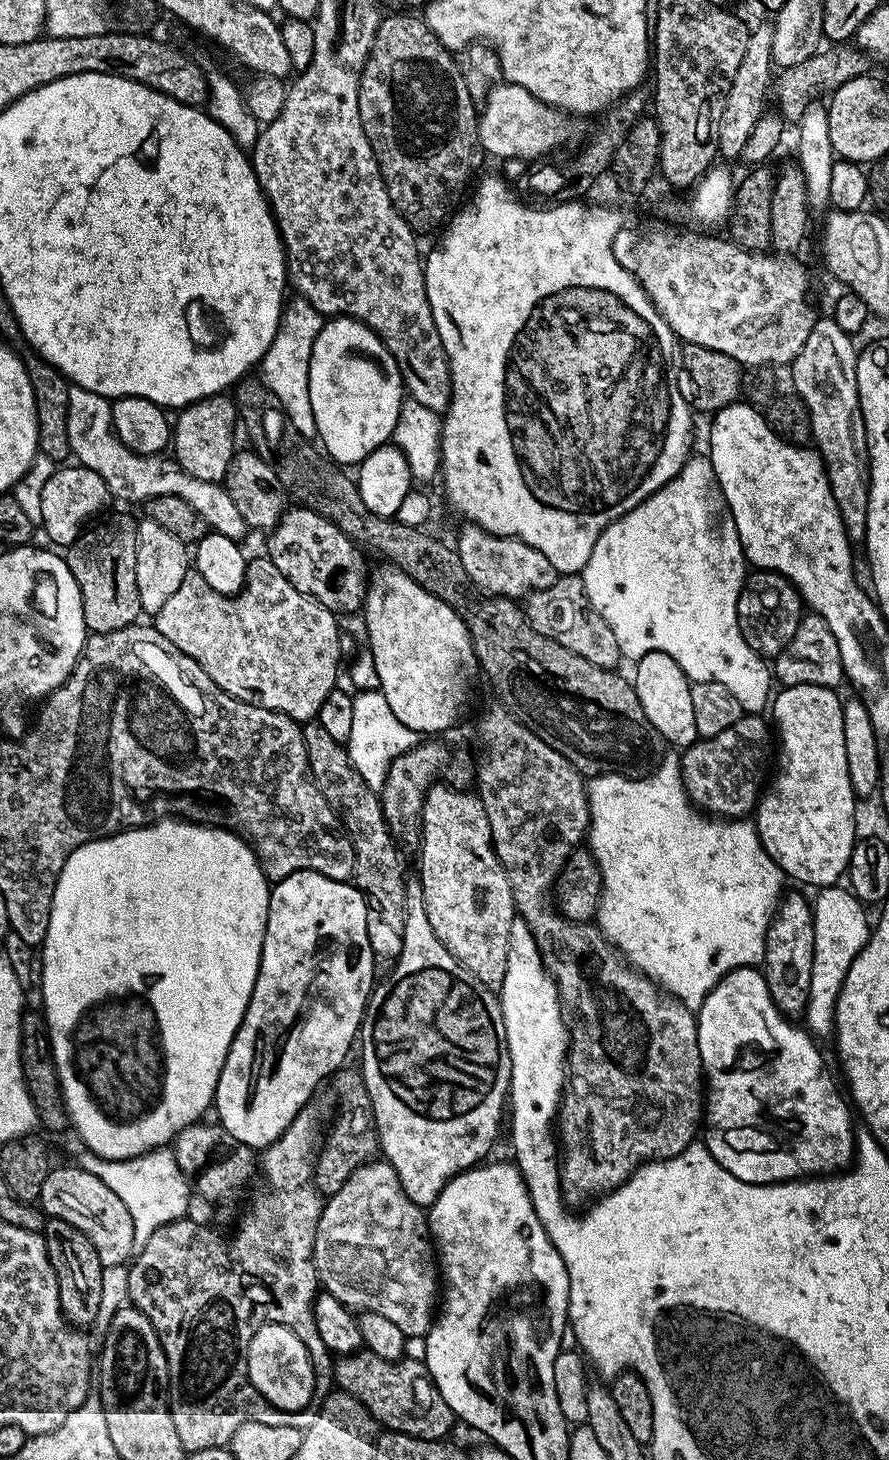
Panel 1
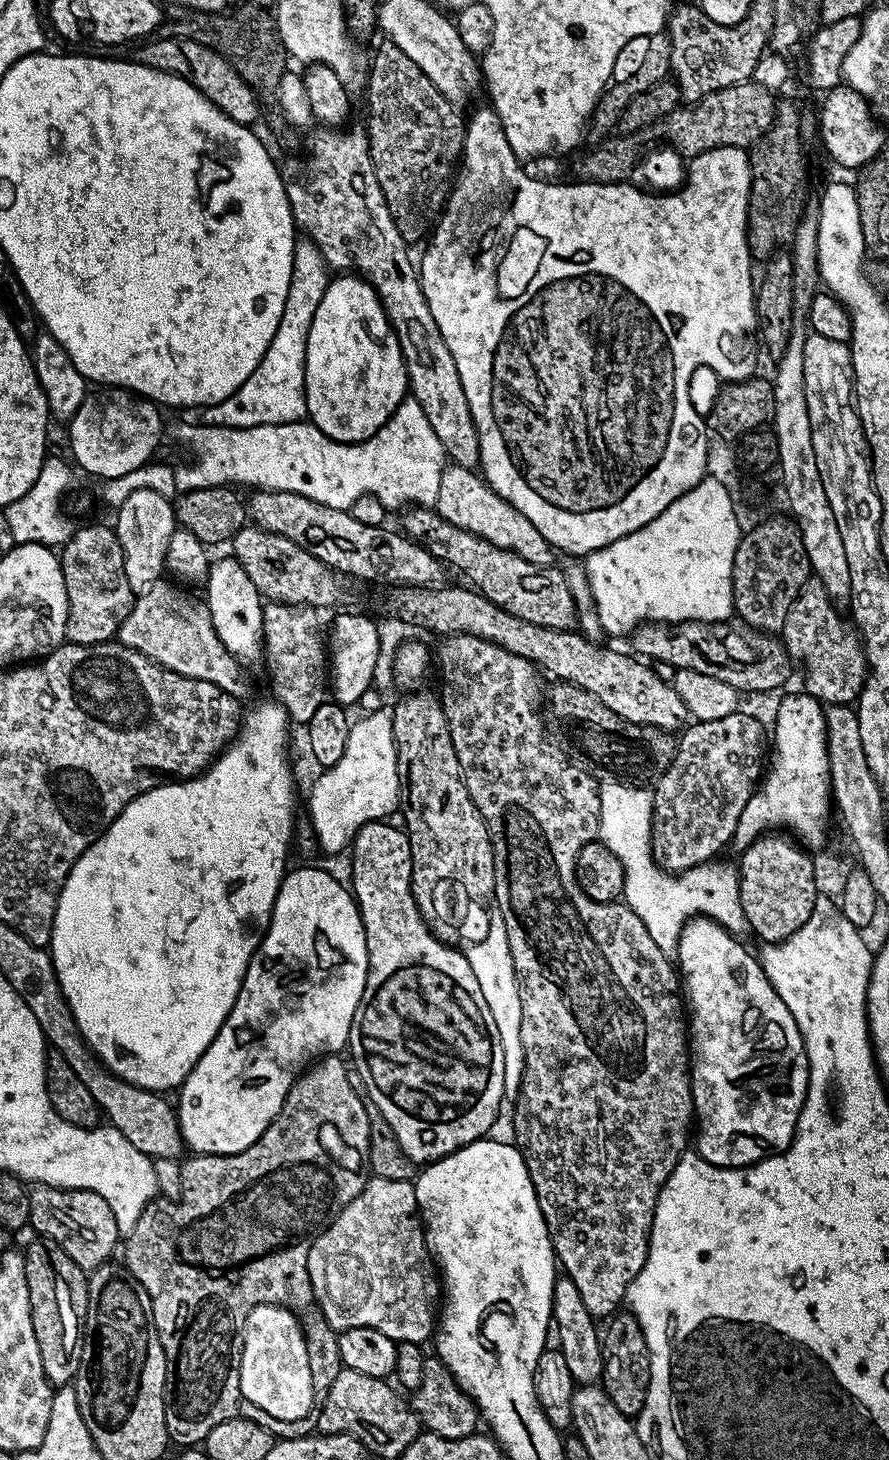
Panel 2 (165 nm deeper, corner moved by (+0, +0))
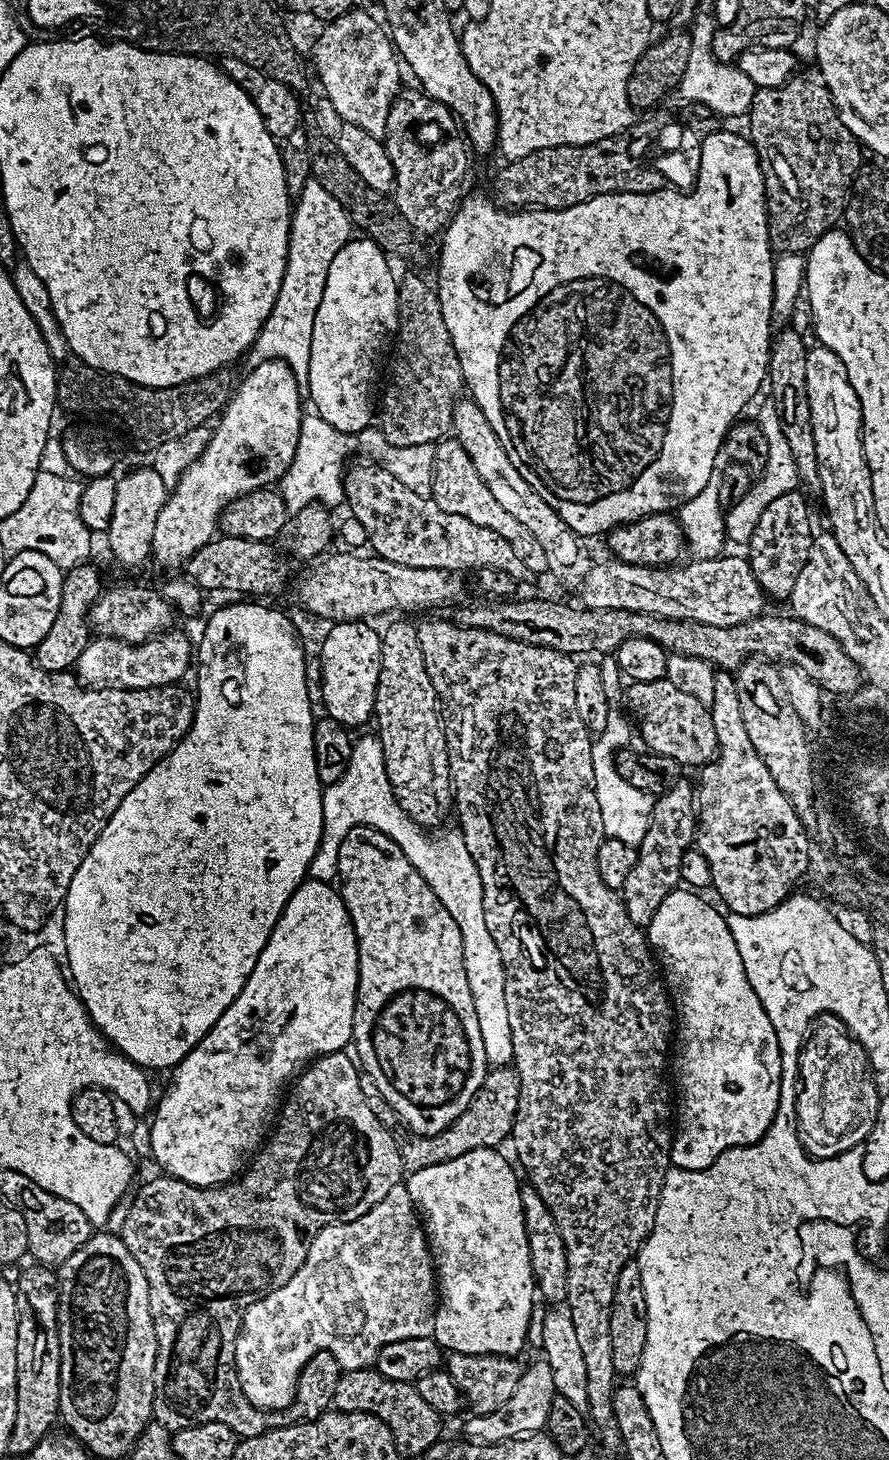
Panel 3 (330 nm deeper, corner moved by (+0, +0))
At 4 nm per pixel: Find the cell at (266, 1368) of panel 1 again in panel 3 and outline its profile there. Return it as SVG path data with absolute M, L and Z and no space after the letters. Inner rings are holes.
M403 1183L396 1184L394 1190L390 1190L390 1194L386 1194L386 1198L382 1198L382 1202L378 1202L373 1208L366 1210L366 1214L354 1218L354 1222L331 1224L321 1230L312 1239L312 1243L309 1244L306 1262L300 1269L304 1276L295 1273L294 1278L290 1278L290 1282L286 1282L286 1286L278 1286L278 1290L261 1296L259 1300L255 1300L252 1306L247 1308L241 1315L240 1330L236 1334L236 1349L234 1350L236 1381L240 1383L240 1389L244 1391L246 1398L254 1407L265 1410L283 1410L289 1408L292 1404L292 1397L297 1395L298 1392L298 1381L302 1366L316 1352L334 1354L334 1358L338 1358L341 1369L344 1370L366 1368L375 1365L378 1350L382 1350L382 1346L386 1346L386 1342L402 1342L403 1340L432 1336L438 1303L438 1281L432 1263L432 1254L428 1246L428 1237L424 1234L421 1217L418 1215L416 1205L413 1204L407 1187ZM312 1270L324 1272L324 1278L318 1278L318 1280L324 1280L322 1286L304 1286L306 1282L300 1282L300 1278L308 1278Z

